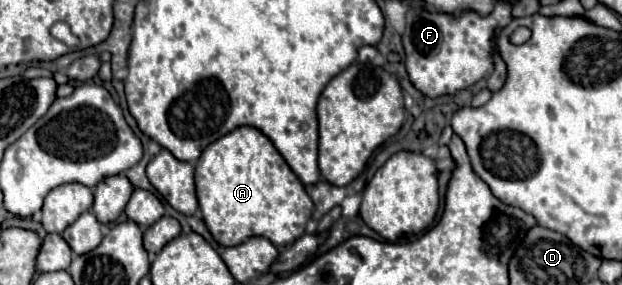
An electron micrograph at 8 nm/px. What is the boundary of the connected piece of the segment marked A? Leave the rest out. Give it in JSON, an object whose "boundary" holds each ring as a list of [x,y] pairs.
{"boundary":[[[237,127],[235,131],[213,141],[195,163],[195,185],[203,221],[211,237],[225,247],[239,245],[249,237],[267,237],[277,247],[287,247],[305,233],[305,223],[313,213],[313,201],[309,199],[303,183],[289,169],[275,145],[255,127]]]}

